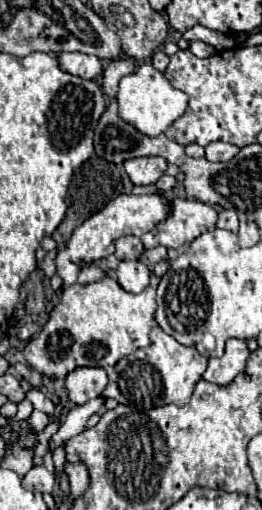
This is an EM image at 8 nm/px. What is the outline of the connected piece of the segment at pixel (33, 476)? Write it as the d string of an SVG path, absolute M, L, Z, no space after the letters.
M35 466L21 478L21 484L23 484L23 488L29 488L33 492L49 494L49 492L53 492L57 478L53 474L49 474L43 466Z

